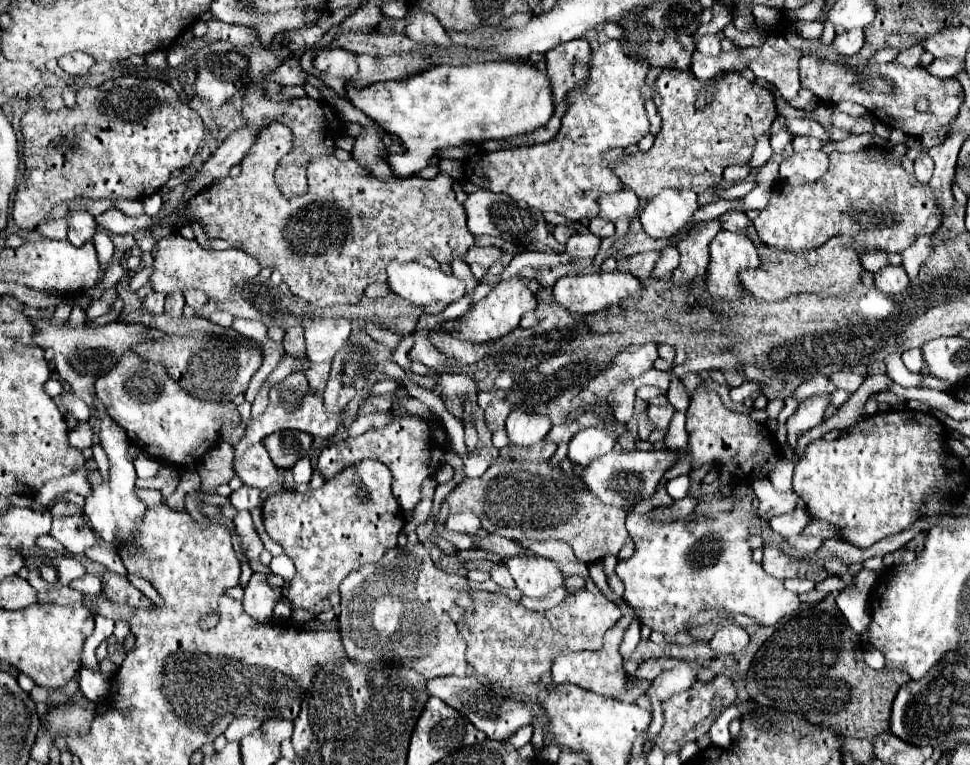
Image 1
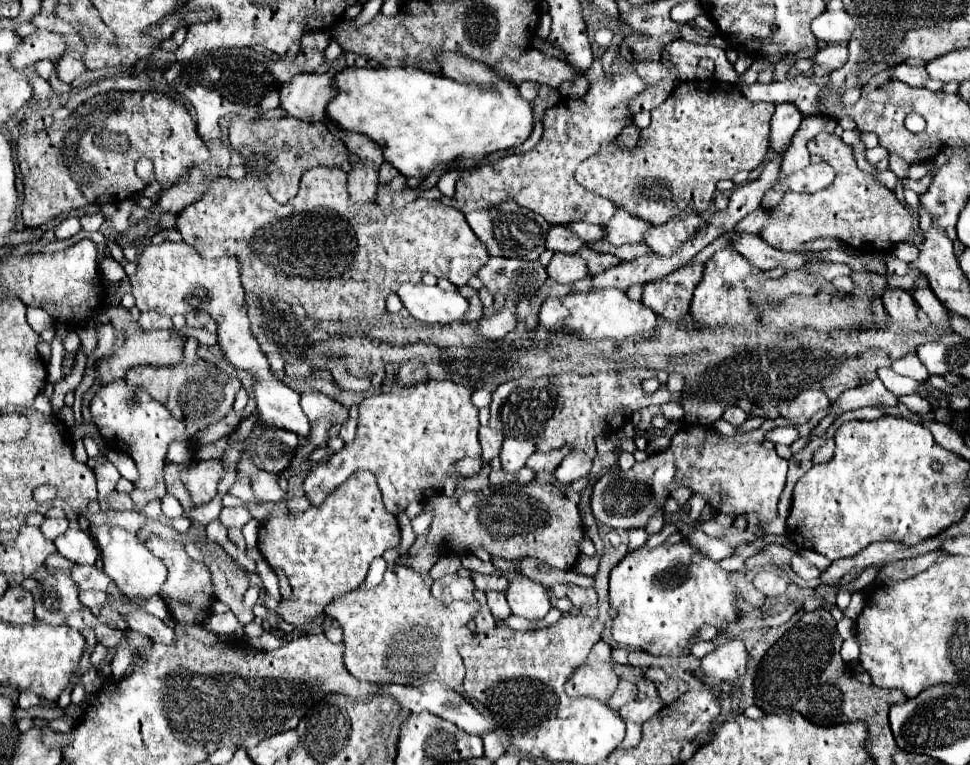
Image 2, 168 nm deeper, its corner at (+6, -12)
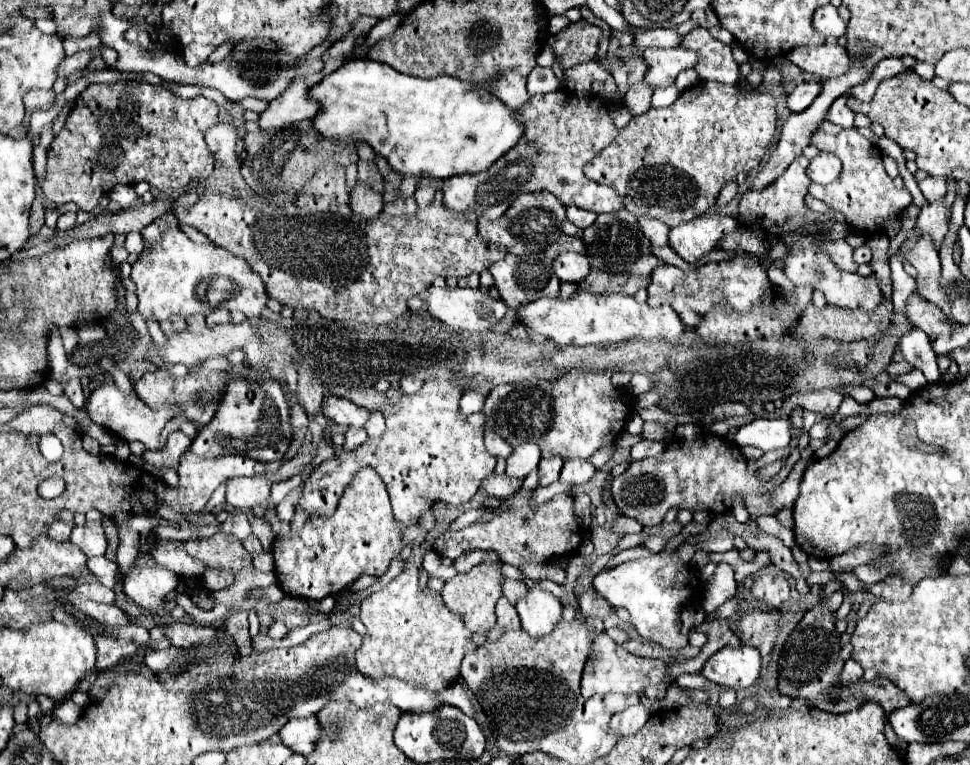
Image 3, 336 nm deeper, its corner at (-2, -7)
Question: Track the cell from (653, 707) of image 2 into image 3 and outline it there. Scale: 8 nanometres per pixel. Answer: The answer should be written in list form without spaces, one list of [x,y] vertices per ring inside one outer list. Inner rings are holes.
[[[643,704],[629,706],[623,712],[613,716],[611,730],[615,730],[619,736],[633,736],[633,734],[637,734],[645,726],[649,716],[651,716],[651,712]]]

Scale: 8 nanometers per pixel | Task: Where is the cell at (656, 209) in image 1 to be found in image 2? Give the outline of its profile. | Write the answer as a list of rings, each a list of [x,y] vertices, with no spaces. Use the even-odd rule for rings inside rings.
[[[691,213],[685,219],[677,219],[659,227],[651,227],[651,231],[645,235],[645,243],[657,255],[671,257],[677,247],[681,247],[687,239],[691,239],[703,227],[707,227],[707,221],[701,215]]]

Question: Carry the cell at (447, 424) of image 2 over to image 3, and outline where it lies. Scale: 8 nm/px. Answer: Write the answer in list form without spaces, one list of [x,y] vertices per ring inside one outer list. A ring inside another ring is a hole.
[[[433,378],[419,392],[403,394],[397,402],[383,406],[381,414],[387,424],[383,436],[379,440],[367,438],[359,448],[341,452],[317,466],[305,482],[299,506],[313,516],[331,516],[345,486],[365,466],[381,474],[391,496],[393,514],[403,524],[415,524],[419,514],[435,502],[453,506],[467,504],[479,490],[481,480],[495,470],[497,458],[485,450],[483,428],[471,426],[467,416],[461,414],[459,400],[463,392],[463,386],[455,380]]]

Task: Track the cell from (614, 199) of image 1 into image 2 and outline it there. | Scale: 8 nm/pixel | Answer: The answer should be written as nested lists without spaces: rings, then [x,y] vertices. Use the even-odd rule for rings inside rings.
[[[617,209],[617,213],[611,217],[611,221],[605,225],[607,239],[613,245],[625,245],[625,243],[643,243],[645,233],[651,229],[649,223],[631,217],[627,211]]]

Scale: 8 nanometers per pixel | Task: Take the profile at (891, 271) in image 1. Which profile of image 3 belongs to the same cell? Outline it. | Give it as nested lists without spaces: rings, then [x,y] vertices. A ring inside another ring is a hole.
[[[911,294],[909,300],[907,300],[907,308],[905,308],[905,314],[907,314],[907,320],[927,332],[927,334],[935,334],[935,336],[945,336],[951,332],[951,326],[945,318],[945,314],[931,302],[927,302],[925,298],[917,296],[917,294]]]

